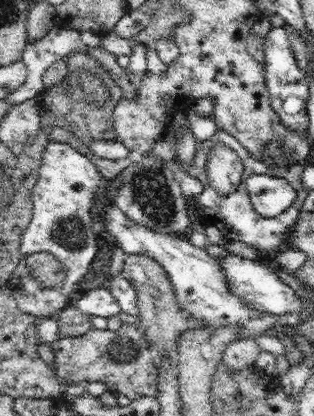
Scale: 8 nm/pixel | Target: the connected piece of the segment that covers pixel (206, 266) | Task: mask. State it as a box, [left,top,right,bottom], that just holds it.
[102,202,261,328]

